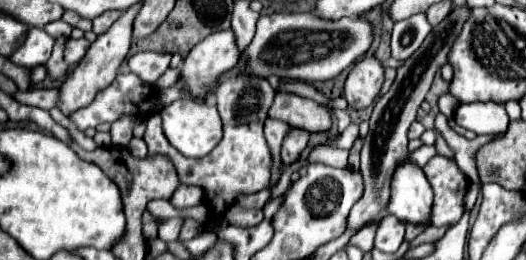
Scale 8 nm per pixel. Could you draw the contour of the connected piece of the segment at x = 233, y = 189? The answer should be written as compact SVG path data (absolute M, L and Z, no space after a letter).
M238 77L222 83L216 93L216 107L224 121L224 137L222 141L210 151L210 155L200 159L190 159L178 155L174 147L170 147L164 131L162 131L162 117L152 115L148 117L144 141L148 143L148 153L162 153L168 155L180 175L184 185L198 185L206 193L206 203L210 207L212 217L222 215L240 193L256 193L266 189L270 183L270 169L272 169L272 151L264 139L262 125L268 117L268 109L274 99L274 89L266 79L260 77Z

